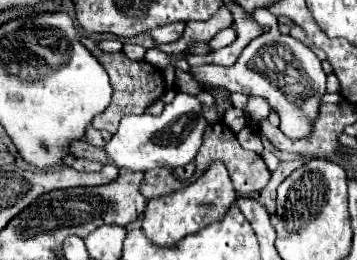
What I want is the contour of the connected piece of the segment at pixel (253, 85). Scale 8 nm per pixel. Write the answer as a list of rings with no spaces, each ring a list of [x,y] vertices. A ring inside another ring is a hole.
[[[276,27],[268,33],[256,37],[244,47],[242,55],[232,67],[220,65],[198,65],[190,69],[190,75],[204,89],[228,89],[246,95],[262,95],[270,101],[270,107],[280,115],[280,129],[292,139],[306,137],[310,133],[310,123],[316,119],[320,107],[320,95],[326,93],[326,73],[320,67],[320,59],[290,35],[282,35]],[[322,85],[322,93],[320,93]]]

